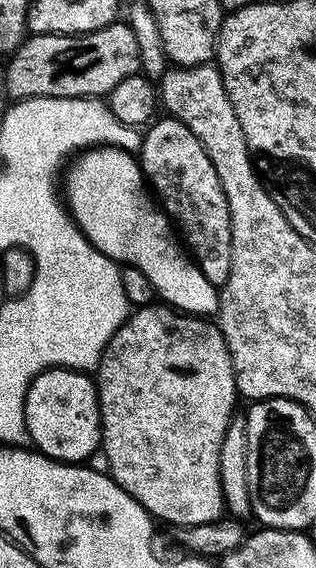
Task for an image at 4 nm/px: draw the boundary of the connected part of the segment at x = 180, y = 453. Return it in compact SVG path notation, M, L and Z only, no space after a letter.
M168 305L141 306L133 310L124 323L116 330L116 334L104 349L100 357L94 382L98 388L100 401L100 426L102 428L102 455L108 458L107 470L117 485L126 493L130 493L157 520L165 519L168 523L180 523L184 527L193 527L195 523L213 522L212 511L223 512L225 502L220 482L220 446L223 445L230 420L233 418L232 406L238 400L236 390L236 372L232 365L232 355L228 352L228 343L224 333L215 322L204 317L193 317L183 314Z

